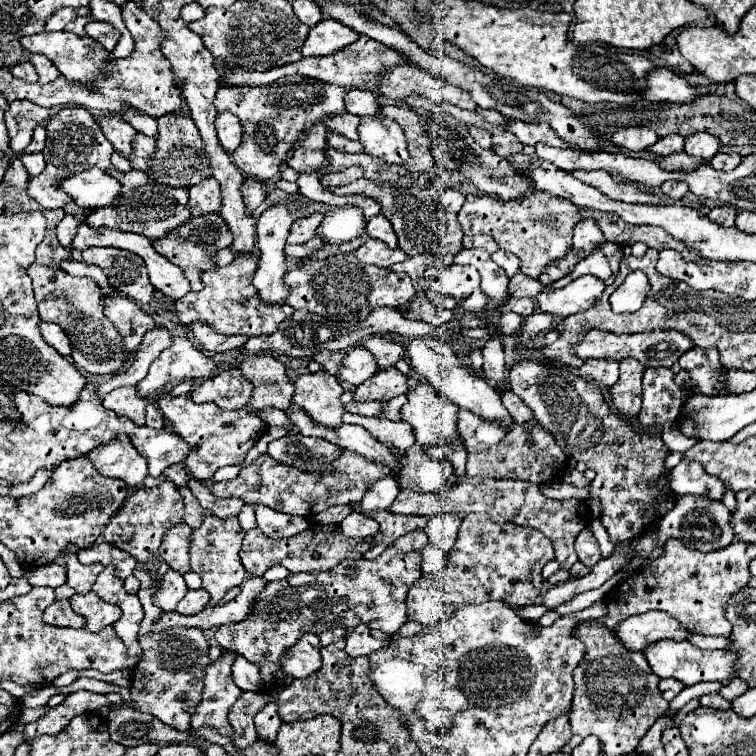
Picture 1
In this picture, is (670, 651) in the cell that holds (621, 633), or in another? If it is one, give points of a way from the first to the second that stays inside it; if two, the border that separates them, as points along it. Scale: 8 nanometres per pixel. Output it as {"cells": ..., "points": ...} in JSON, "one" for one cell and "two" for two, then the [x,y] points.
{"cells":"two","points":[[643,652],[643,649],[648,648],[649,645],[655,644],[657,641],[668,639],[676,642],[681,642],[687,640]]}

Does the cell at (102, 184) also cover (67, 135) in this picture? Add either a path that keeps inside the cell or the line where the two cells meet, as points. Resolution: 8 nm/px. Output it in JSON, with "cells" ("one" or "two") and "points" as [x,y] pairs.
{"cells":"two","points":[[72,200],[67,193],[59,189],[61,181],[71,177],[71,175],[76,175],[81,173],[81,171],[95,167],[105,171]]}

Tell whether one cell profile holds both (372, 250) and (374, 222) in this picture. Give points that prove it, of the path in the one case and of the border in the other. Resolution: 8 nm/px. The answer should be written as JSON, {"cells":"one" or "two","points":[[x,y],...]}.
{"cells":"two","points":[[370,238],[378,239],[379,241],[384,241],[385,243],[387,243],[387,245],[389,245],[389,247],[392,248],[398,246]]}

